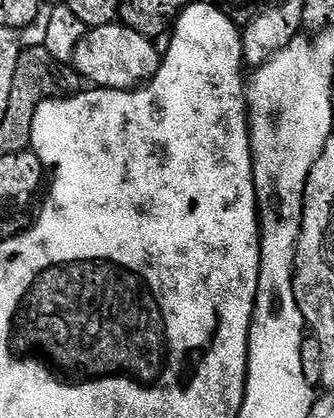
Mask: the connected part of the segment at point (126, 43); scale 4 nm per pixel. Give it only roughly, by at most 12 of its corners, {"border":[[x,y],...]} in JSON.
{"border":[[120,22],[87,32],[71,64],[90,85],[132,90],[163,56]]}

